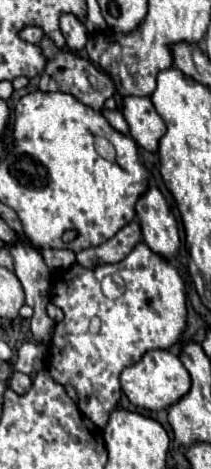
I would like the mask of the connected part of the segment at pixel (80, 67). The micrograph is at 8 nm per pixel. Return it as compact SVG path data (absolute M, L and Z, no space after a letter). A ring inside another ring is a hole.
M29 26L25 30L21 30L19 34L23 40L27 42L39 42L41 48L43 48L43 54L49 58L47 66L45 66L45 72L41 74L41 82L39 82L39 90L41 92L69 92L71 96L77 96L77 100L81 100L85 106L101 112L103 110L103 104L107 98L113 98L115 94L115 88L113 88L113 82L111 78L99 70L95 64L91 64L89 60L81 58L79 54L71 52L71 50L57 50L45 36L39 28L35 26Z

